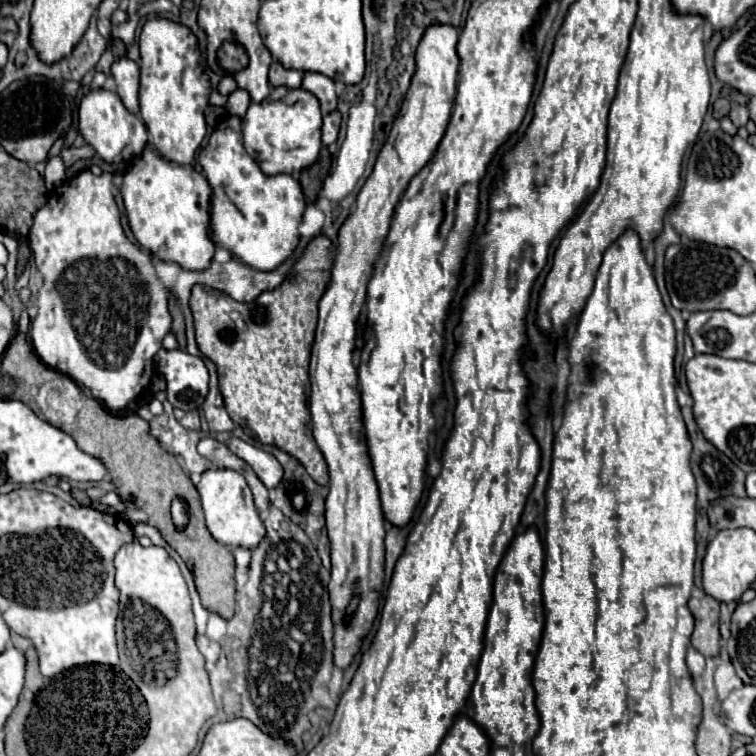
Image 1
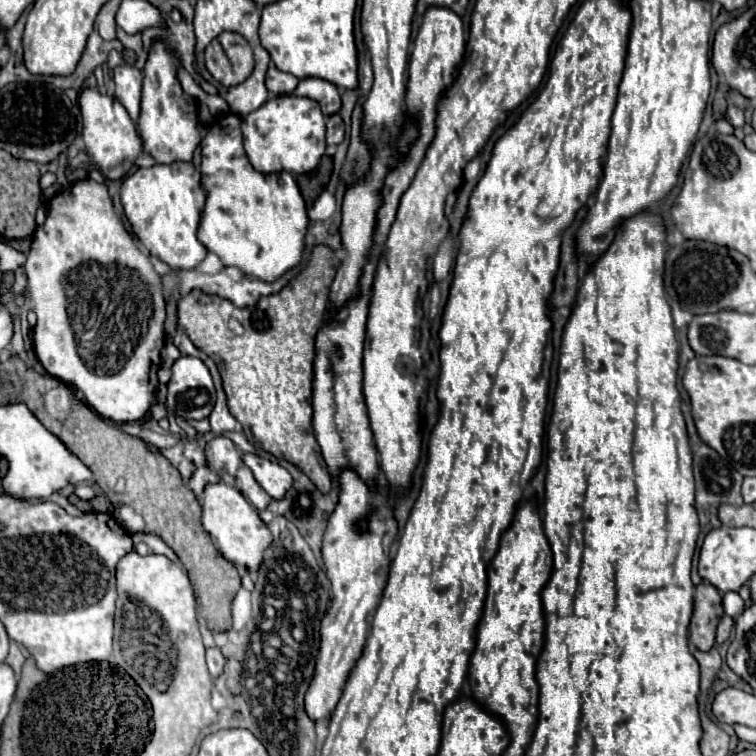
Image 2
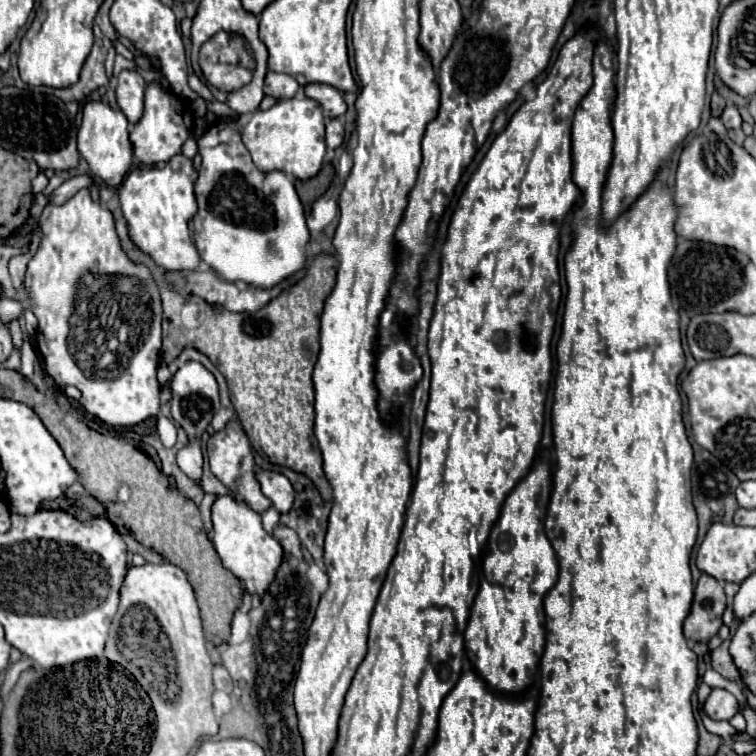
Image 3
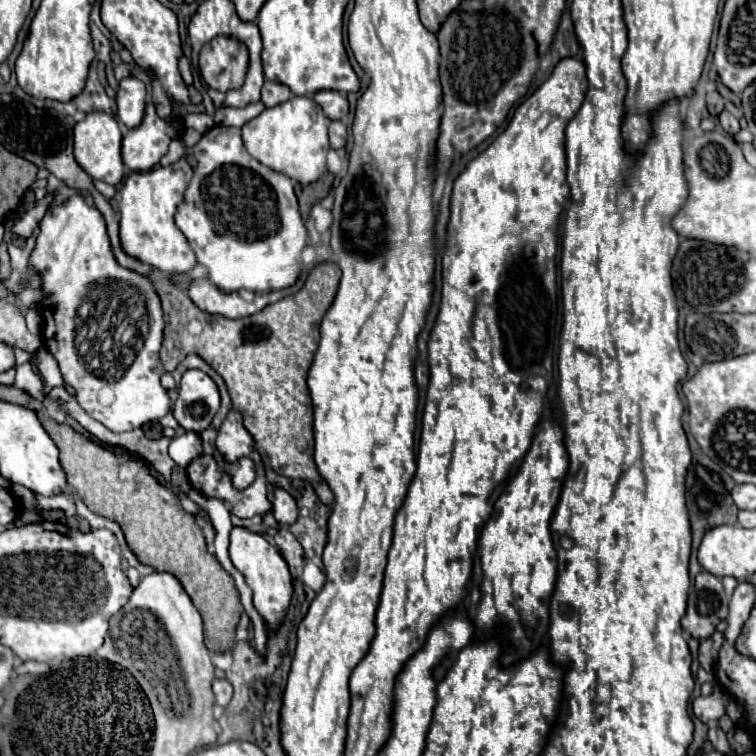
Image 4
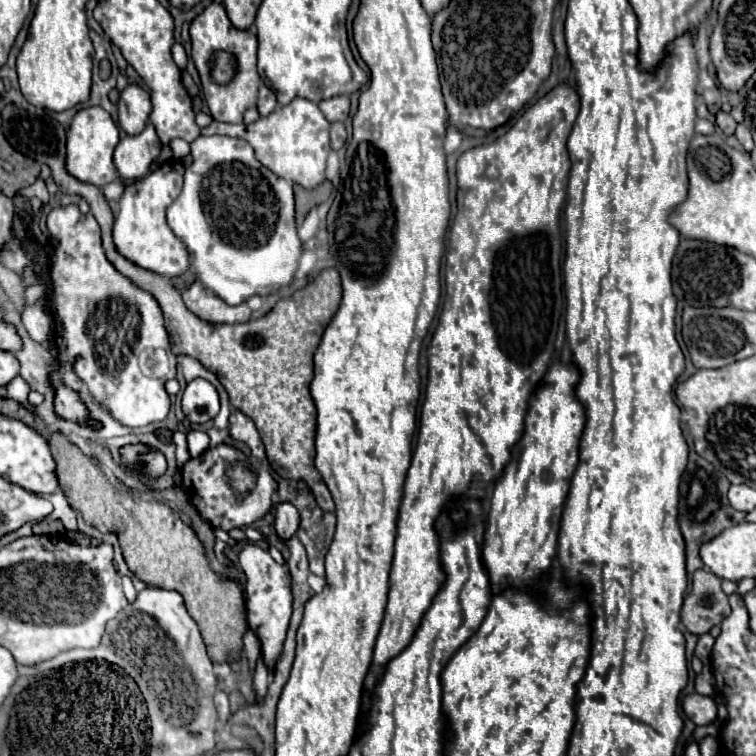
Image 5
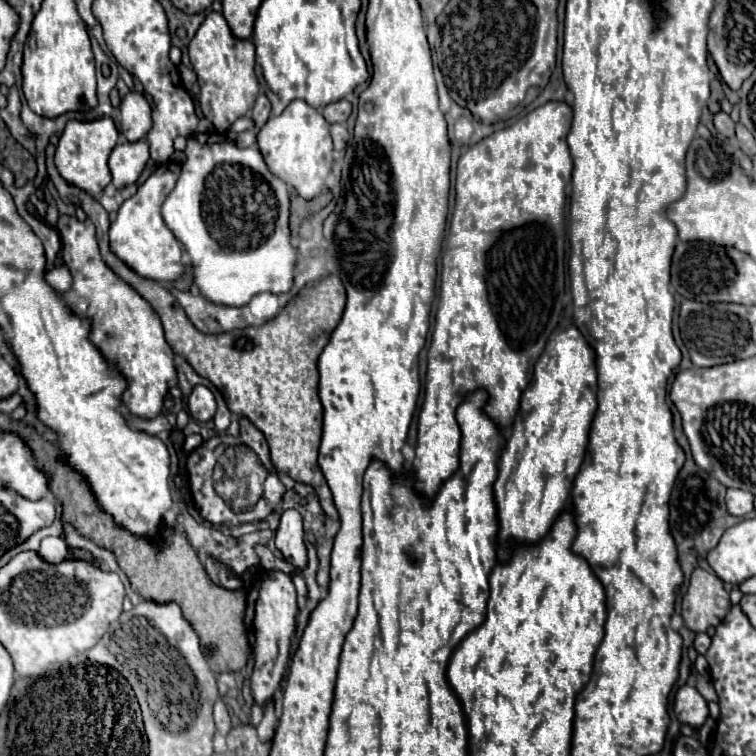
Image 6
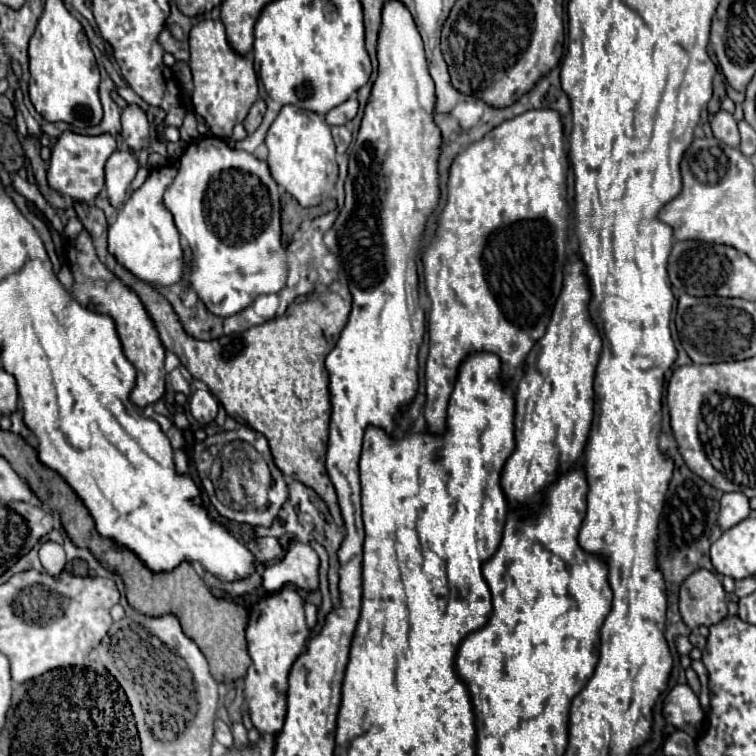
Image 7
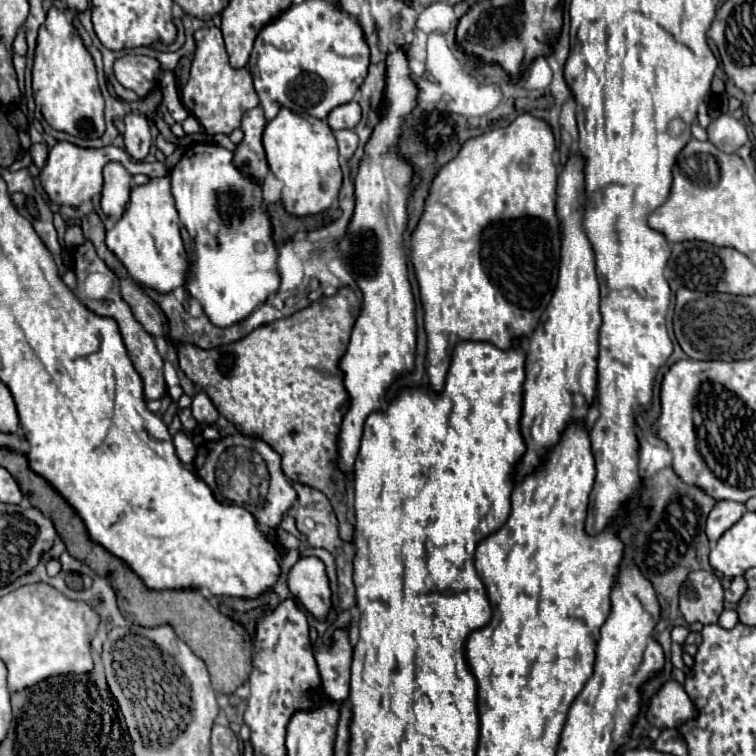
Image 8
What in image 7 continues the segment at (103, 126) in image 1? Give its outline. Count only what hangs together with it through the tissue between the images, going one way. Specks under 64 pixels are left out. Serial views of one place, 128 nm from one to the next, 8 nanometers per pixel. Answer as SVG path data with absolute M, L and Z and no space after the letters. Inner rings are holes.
M62 132L56 146L52 148L50 168L48 168L48 184L62 192L64 196L70 196L72 200L94 204L94 198L104 188L104 164L110 158L110 154L116 150L116 140L112 134L98 134L98 136L82 136L76 132Z

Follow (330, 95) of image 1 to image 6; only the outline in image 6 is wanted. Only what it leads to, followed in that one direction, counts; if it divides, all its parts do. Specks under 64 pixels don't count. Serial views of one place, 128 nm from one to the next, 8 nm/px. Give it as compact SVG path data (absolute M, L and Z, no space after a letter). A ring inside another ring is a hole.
M338 100L338 102L332 102L328 106L322 108L322 116L326 118L326 122L334 124L334 122L346 122L346 118L350 116L352 112L352 106L348 100Z

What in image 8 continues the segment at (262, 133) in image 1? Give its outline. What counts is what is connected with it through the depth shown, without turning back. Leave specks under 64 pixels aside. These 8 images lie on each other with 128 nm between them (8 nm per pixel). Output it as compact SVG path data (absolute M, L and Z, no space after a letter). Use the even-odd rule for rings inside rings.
M282 108L278 116L266 124L262 142L268 166L282 182L282 202L290 214L308 216L330 208L342 184L342 170L338 164L336 138L326 120L314 116L306 120L292 110Z

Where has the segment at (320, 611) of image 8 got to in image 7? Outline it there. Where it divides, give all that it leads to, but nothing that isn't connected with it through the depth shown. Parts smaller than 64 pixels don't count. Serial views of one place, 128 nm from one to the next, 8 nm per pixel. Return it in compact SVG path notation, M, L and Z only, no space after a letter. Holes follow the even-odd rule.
M290 540L286 556L262 572L262 586L268 592L276 592L284 584L292 582L304 590L314 590L318 588L318 564L318 554L310 548L310 544Z

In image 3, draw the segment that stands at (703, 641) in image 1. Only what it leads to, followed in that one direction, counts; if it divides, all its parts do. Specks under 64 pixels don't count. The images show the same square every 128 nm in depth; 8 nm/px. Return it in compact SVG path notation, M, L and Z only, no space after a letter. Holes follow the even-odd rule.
M702 574L694 590L692 610L684 622L684 636L694 642L708 642L722 626L724 608L726 594L722 582Z

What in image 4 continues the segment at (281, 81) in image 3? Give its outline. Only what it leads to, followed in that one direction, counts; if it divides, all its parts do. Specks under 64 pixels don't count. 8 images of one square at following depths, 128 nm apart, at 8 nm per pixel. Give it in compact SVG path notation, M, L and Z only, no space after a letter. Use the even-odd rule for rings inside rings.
M266 80L264 86L262 86L262 102L270 108L270 106L276 106L276 104L282 104L286 100L292 98L292 92L286 84L280 84L280 82L270 82Z

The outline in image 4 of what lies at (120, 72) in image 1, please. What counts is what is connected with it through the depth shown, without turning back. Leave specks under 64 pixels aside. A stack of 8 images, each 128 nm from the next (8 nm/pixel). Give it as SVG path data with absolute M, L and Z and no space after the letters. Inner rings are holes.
M134 76L120 80L120 88L116 92L116 104L118 104L118 120L128 128L136 128L142 122L146 106L144 82Z

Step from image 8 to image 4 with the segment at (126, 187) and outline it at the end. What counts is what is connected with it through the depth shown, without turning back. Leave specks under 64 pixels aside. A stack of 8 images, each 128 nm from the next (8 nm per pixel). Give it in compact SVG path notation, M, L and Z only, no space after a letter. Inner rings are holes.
M148 100L142 124L128 130L122 140L122 160L126 168L132 172L144 172L154 168L168 152L170 142L180 134L182 122L160 118L156 112L156 104Z

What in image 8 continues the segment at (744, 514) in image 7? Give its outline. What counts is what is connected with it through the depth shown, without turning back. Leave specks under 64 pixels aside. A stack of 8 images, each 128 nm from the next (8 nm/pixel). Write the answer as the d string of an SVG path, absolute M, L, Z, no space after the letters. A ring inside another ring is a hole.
M732 500L716 502L706 522L706 534L710 542L714 544L730 526L734 526L742 518L744 512L746 512L746 504L742 502L732 502Z

